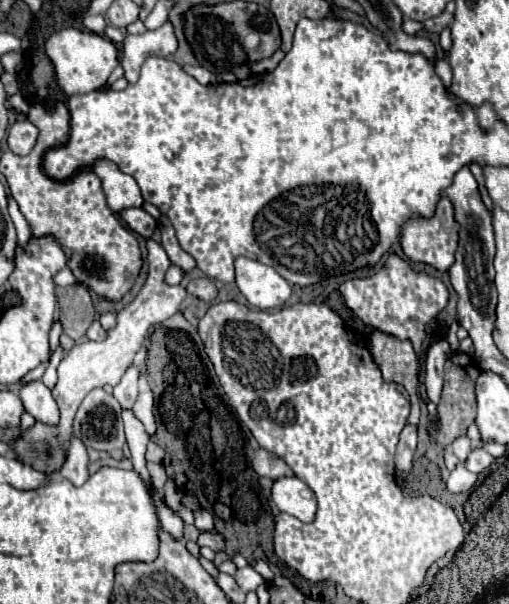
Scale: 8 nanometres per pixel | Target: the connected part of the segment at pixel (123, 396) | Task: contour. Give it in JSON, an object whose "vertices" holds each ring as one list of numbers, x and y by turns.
{"vertices":[[129,367,127,373,123,375,121,383,113,389,113,395,115,399,121,403,123,409,131,409,139,391,137,391,137,385,139,385,139,369,137,367]]}

